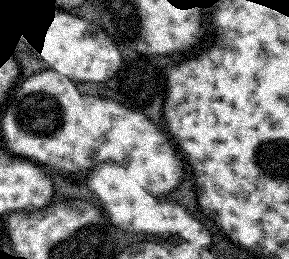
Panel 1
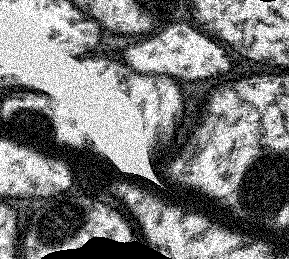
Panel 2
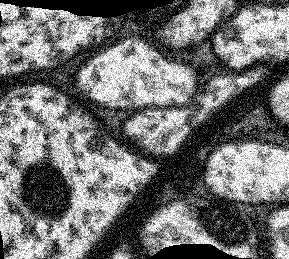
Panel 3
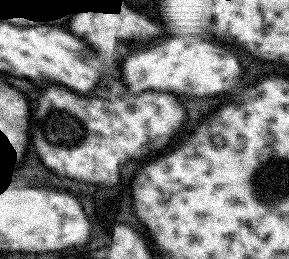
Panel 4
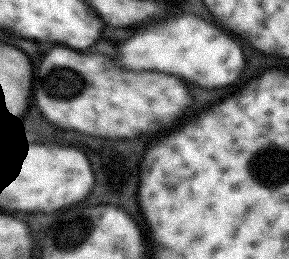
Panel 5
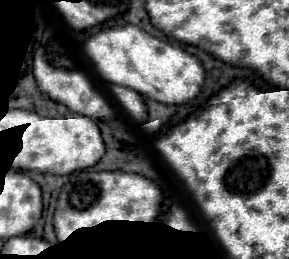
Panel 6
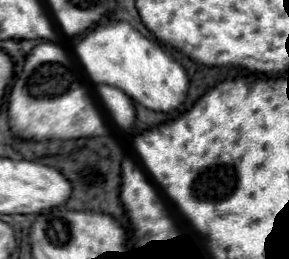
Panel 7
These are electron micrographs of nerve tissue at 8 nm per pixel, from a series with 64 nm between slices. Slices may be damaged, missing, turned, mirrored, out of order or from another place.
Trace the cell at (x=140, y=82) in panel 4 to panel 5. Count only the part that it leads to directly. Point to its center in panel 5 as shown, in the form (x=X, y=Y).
(x=187, y=47)

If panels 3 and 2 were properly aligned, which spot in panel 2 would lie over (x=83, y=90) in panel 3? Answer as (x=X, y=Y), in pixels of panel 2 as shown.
(x=221, y=72)

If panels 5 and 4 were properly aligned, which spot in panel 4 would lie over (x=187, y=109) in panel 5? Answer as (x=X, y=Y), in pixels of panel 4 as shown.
(x=178, y=126)

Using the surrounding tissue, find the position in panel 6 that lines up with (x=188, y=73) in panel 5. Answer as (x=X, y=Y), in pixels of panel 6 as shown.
(x=144, y=87)

